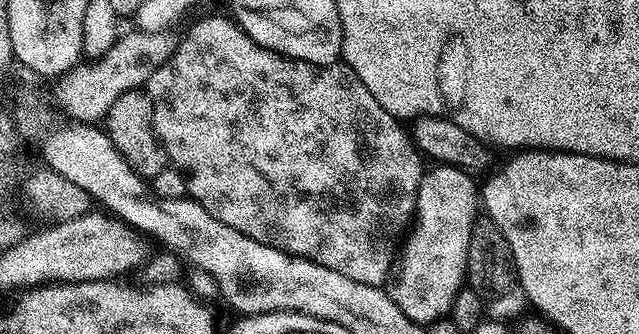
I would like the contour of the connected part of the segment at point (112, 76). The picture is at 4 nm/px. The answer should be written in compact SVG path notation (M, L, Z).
M132 32L120 34L116 37L113 48L99 56L93 68L77 66L68 73L67 83L73 84L68 96L72 100L65 102L64 106L69 110L73 119L79 119L84 124L96 124L107 117L110 106L122 94L126 94L135 88L143 89L149 78L172 56L172 51L177 46L175 39L171 40L168 32Z

